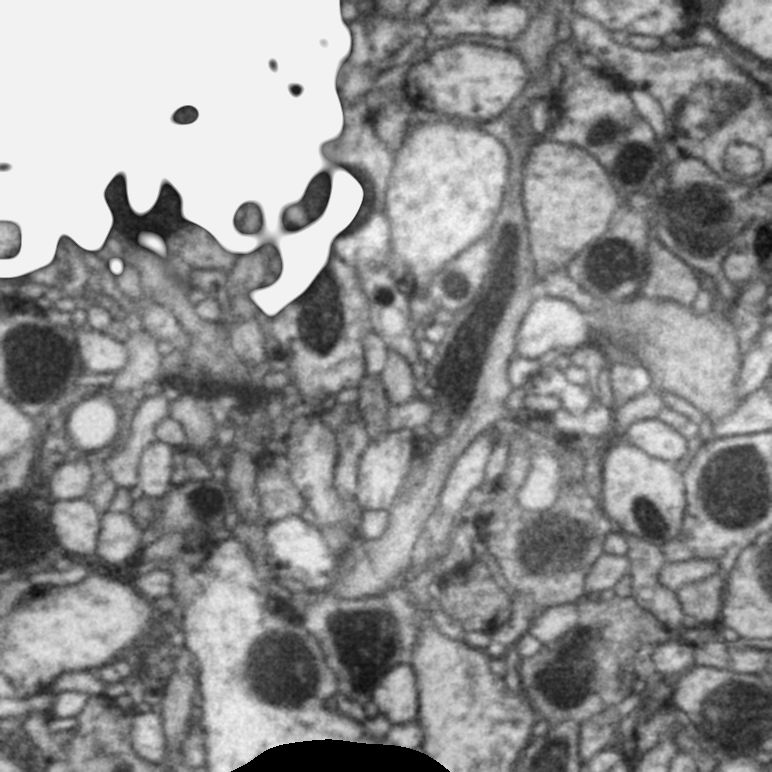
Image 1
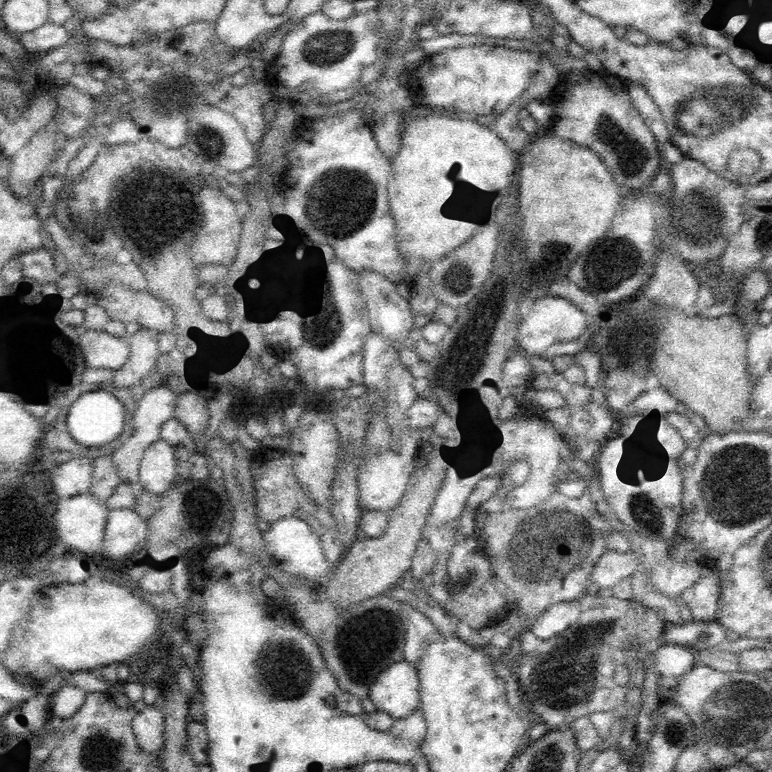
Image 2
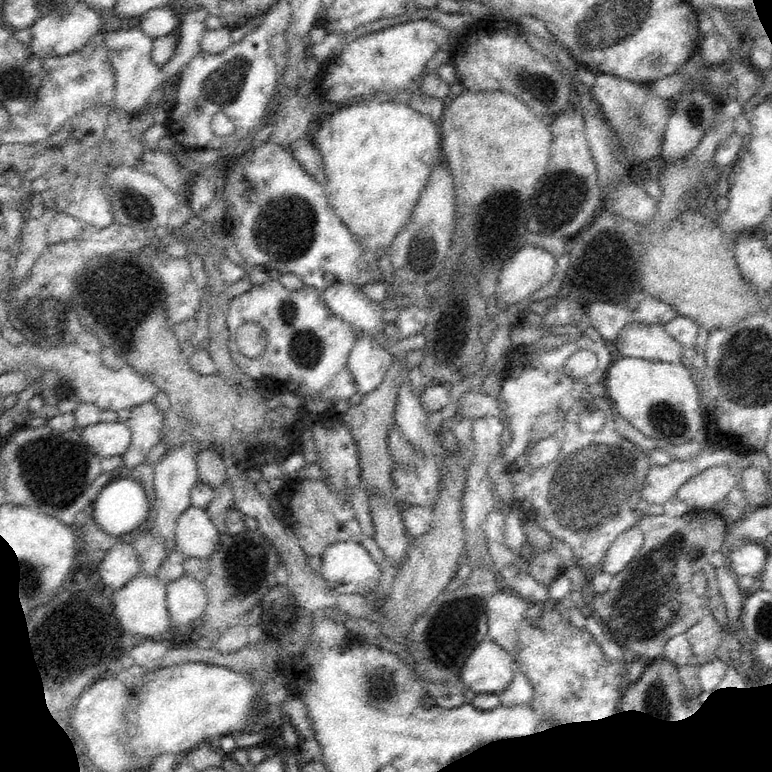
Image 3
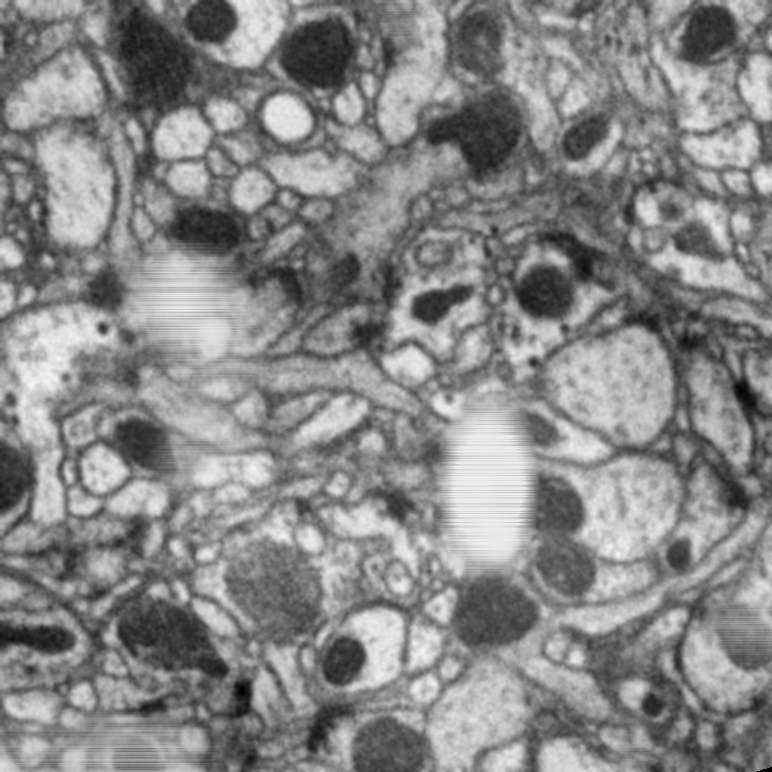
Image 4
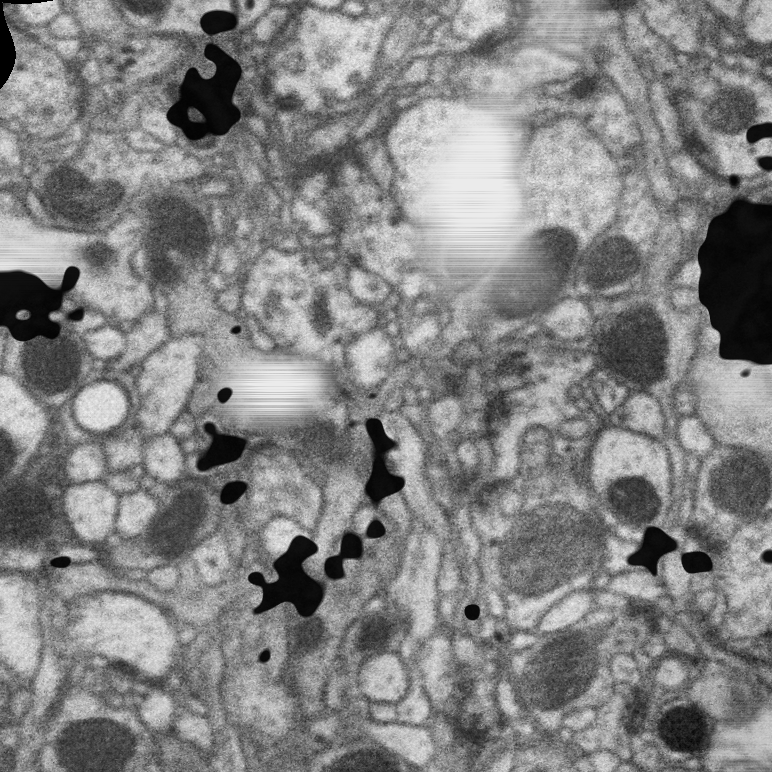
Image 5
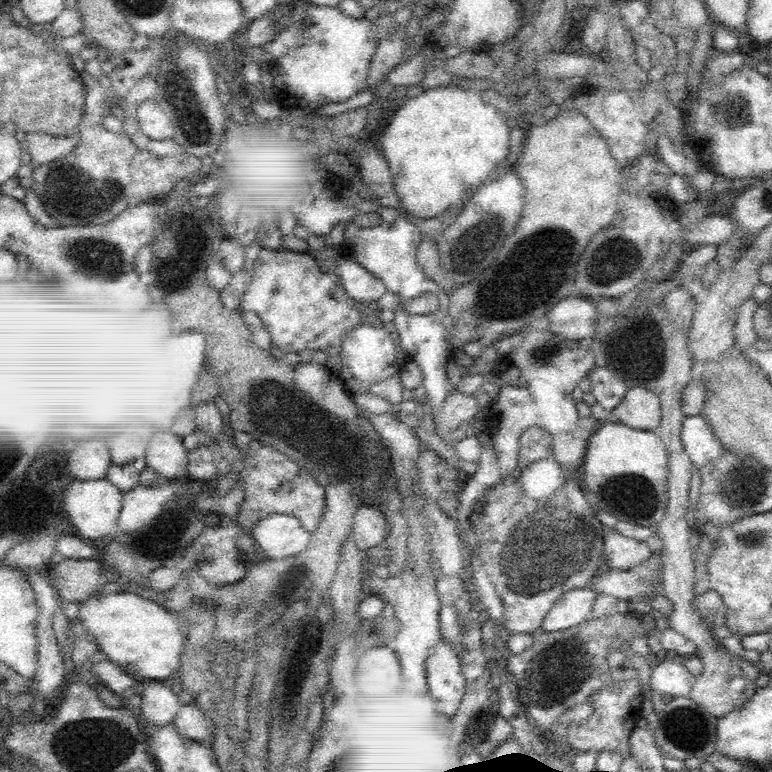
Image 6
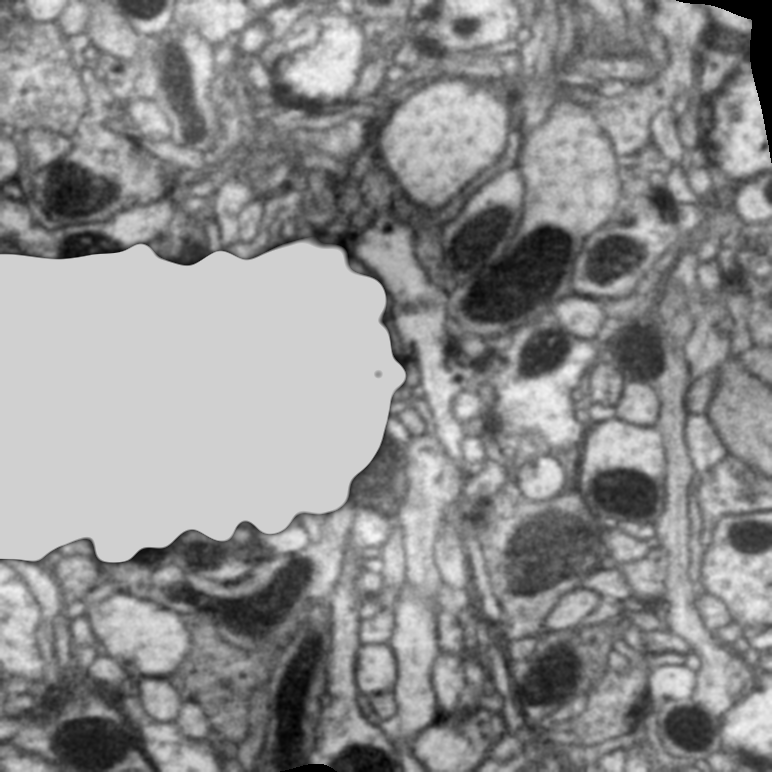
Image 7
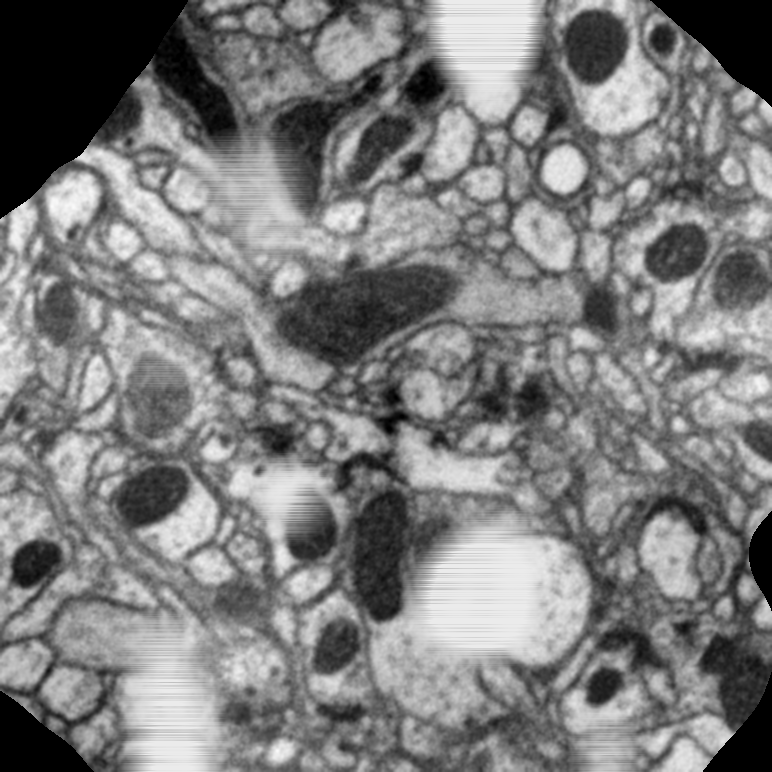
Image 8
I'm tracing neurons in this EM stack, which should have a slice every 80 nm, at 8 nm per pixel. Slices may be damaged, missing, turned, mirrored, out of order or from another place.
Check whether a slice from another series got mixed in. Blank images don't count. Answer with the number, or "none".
none

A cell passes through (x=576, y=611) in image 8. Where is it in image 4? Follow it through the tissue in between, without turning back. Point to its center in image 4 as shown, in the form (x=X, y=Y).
(x=622, y=385)

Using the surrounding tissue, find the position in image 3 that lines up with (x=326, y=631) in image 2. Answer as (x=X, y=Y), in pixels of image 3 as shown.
(x=407, y=637)

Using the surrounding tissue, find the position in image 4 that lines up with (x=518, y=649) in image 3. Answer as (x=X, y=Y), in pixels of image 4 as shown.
(x=118, y=506)

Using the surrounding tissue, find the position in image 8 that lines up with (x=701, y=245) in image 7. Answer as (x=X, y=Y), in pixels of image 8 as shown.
(x=283, y=716)

